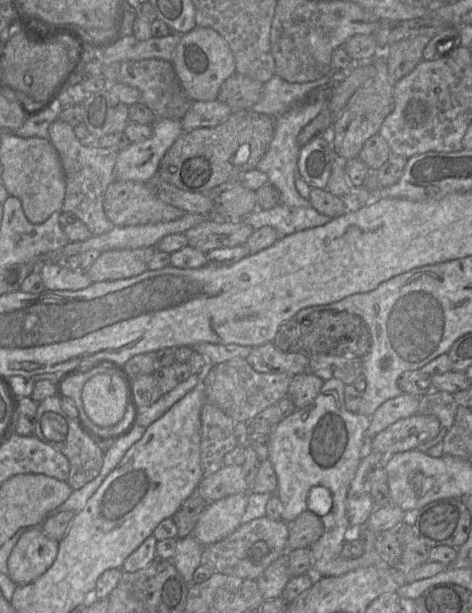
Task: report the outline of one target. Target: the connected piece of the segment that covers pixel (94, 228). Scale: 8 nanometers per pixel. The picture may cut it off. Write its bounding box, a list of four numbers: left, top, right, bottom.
[48,119,119,236]

